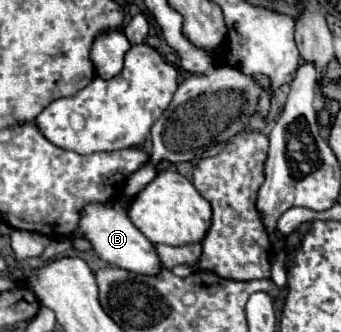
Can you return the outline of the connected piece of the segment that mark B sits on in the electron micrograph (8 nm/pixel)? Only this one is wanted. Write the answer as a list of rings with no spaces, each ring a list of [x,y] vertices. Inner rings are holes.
[[[90,203],[82,209],[82,219],[74,237],[84,237],[94,245],[94,251],[110,265],[126,269],[136,275],[160,275],[162,263],[156,253],[156,245],[130,221],[128,213],[118,203]]]

